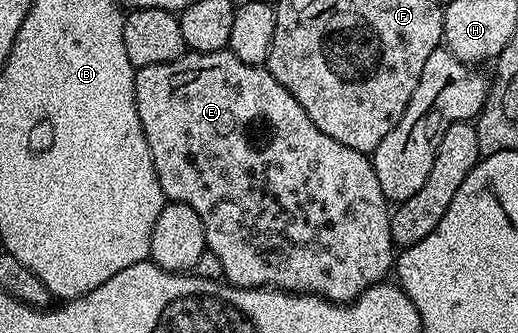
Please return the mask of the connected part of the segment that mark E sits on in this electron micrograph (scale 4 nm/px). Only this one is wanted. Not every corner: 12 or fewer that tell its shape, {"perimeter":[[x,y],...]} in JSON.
{"perimeter":[[264,65],[136,70],[168,201],[239,289],[394,265],[369,154]]}

